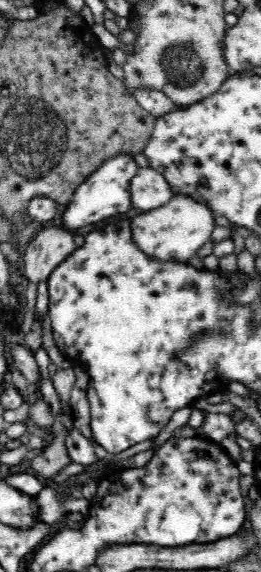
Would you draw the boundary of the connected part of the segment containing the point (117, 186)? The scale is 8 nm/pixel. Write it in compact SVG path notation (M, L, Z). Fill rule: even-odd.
M122 152L102 162L94 174L82 183L75 195L66 207L64 213L64 228L81 228L93 224L94 221L102 221L106 217L126 213L131 206L131 181L138 174L138 166L134 155L130 152Z

